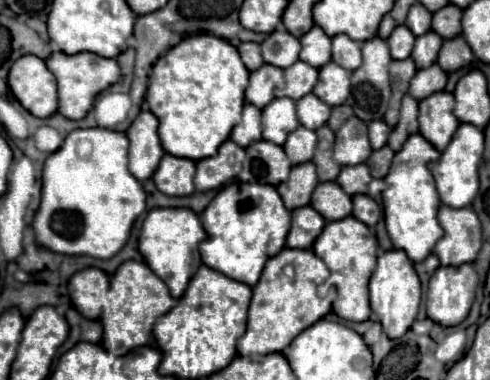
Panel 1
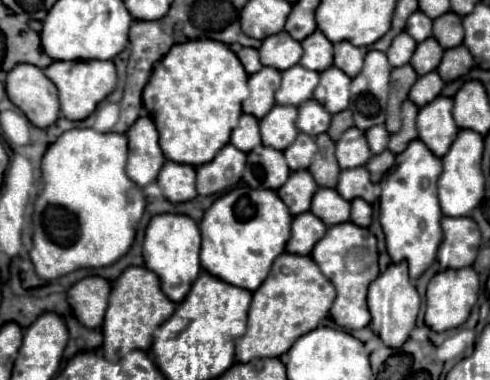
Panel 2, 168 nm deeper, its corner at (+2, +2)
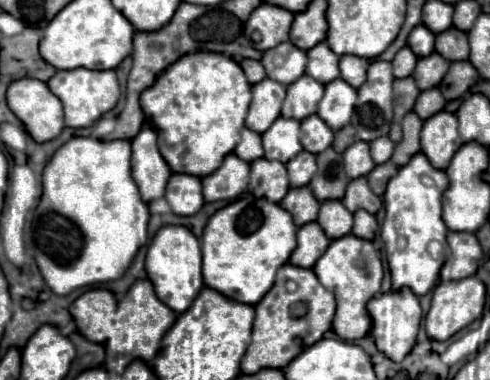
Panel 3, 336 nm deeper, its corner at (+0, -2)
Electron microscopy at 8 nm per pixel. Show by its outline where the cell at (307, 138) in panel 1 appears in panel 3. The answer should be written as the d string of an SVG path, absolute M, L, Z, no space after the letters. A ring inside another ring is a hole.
M308 151L298 153L292 161L286 163L288 167L288 179L290 179L290 187L306 187L310 183L310 179L316 173L316 157Z

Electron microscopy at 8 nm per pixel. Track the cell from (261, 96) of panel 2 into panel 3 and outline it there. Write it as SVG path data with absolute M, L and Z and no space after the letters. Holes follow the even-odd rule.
M264 79L262 83L256 83L252 87L252 103L246 117L246 127L252 131L264 133L274 119L280 117L280 107L286 97L286 87L274 79Z

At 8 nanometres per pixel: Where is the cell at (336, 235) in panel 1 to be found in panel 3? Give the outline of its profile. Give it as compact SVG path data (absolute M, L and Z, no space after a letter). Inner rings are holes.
M344 235L342 239L334 239L326 249L326 253L314 265L314 273L318 275L320 283L336 295L336 315L332 323L336 335L344 341L366 337L372 327L366 303L374 297L374 293L380 291L382 283L382 261L372 241L358 239L354 235Z

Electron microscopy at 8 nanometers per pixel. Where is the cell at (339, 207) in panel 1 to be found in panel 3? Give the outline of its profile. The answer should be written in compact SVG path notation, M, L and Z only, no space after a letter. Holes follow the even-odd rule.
M326 201L320 205L320 215L318 215L318 225L322 231L326 231L328 239L340 239L342 235L348 235L352 231L354 217L342 201Z

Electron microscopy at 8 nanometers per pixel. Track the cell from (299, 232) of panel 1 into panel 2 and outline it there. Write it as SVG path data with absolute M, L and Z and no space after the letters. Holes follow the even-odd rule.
M310 211L296 215L292 221L292 237L286 243L286 251L296 255L310 255L316 241L324 237L324 231L326 225L320 223L320 219L316 219L316 215L312 215Z

